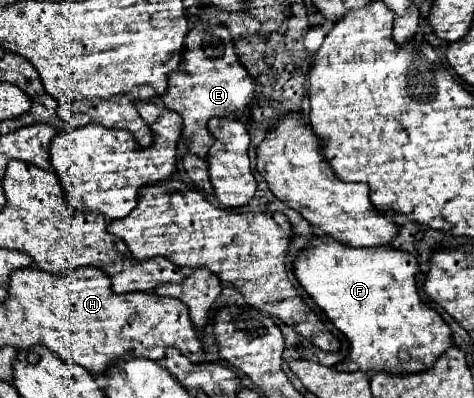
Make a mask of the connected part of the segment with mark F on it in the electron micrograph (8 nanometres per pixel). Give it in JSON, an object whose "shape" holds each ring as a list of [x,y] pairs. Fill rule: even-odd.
{"shape":[[[317,237],[315,241],[311,241],[309,245],[303,247],[303,251],[293,259],[293,271],[295,271],[295,277],[297,281],[301,283],[301,287],[313,297],[313,301],[327,313],[327,317],[331,319],[331,323],[349,339],[349,355],[339,363],[339,369],[341,371],[363,371],[363,373],[375,373],[375,371],[389,371],[389,373],[417,373],[417,371],[423,371],[427,367],[431,367],[435,363],[435,359],[445,353],[445,349],[449,349],[453,345],[453,337],[451,337],[451,329],[449,325],[441,319],[441,315],[437,311],[433,311],[429,305],[425,305],[419,295],[417,295],[417,279],[415,275],[419,273],[419,263],[413,255],[405,253],[405,251],[399,251],[399,249],[393,249],[389,245],[385,247],[349,247],[349,245],[343,245],[339,243],[337,239],[333,237]]]}

